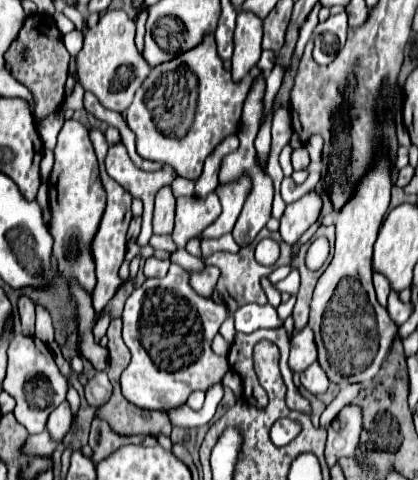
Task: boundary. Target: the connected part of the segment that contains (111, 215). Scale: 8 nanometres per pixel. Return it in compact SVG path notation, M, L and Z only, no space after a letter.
M91 129L89 134L98 163L100 163L100 179L102 179L102 187L106 191L106 199L108 199L102 221L100 221L100 227L94 235L94 243L90 245L90 251L94 255L94 265L96 265L96 287L92 291L92 305L94 305L96 313L100 313L108 305L108 301L114 297L118 285L122 283L120 277L118 277L118 267L122 265L124 253L126 253L126 231L128 231L128 223L132 219L132 213L130 213L132 195L122 185L114 183L114 179L110 179L104 171L104 157L106 157L106 151L108 151L108 143L104 139L104 133L97 129Z

